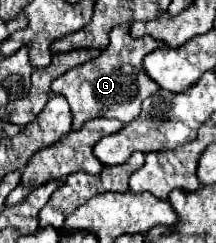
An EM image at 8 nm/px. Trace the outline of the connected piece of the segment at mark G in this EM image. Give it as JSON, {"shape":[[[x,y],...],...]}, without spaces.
{"shape":[[[118,24],[110,32],[110,44],[96,60],[74,66],[52,84],[54,94],[62,94],[72,108],[72,130],[78,130],[86,120],[92,118],[116,118],[124,124],[132,122],[140,114],[140,104],[158,90],[158,84],[146,74],[142,60],[148,52],[162,44],[150,36],[132,38],[130,24]]]}

